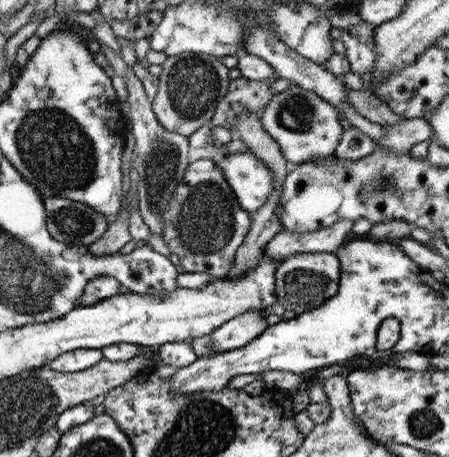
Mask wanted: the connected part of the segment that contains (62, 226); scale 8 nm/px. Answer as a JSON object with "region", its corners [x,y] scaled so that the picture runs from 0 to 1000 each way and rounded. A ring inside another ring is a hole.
{"region":[[[94,431],[94,442],[100,455],[100,501],[122,527],[154,536],[163,549],[176,538],[194,543],[238,505],[241,479],[187,444],[136,431]]]}

